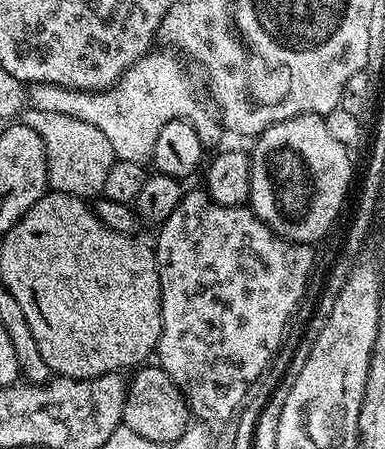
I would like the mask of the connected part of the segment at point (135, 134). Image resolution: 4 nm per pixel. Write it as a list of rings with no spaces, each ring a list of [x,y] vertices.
[[[151,50],[140,57],[111,88],[99,92],[35,84],[29,89],[28,104],[48,114],[68,114],[68,118],[80,118],[80,122],[96,126],[96,130],[102,131],[108,142],[112,142],[115,160],[149,165],[154,158],[156,137],[163,126],[168,126],[168,122],[173,120],[188,122],[188,126],[200,134],[203,149],[217,149],[224,135],[222,121],[213,107],[206,108],[193,78],[177,59],[182,61],[173,51]]]

